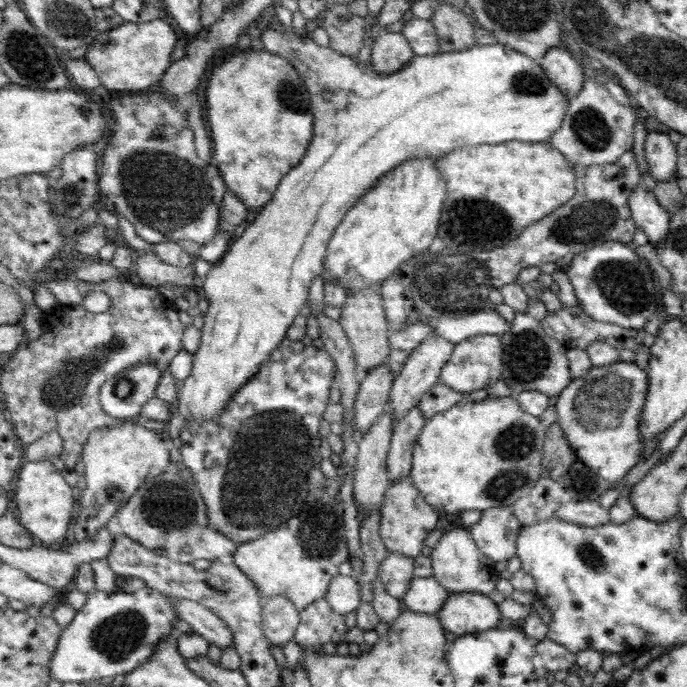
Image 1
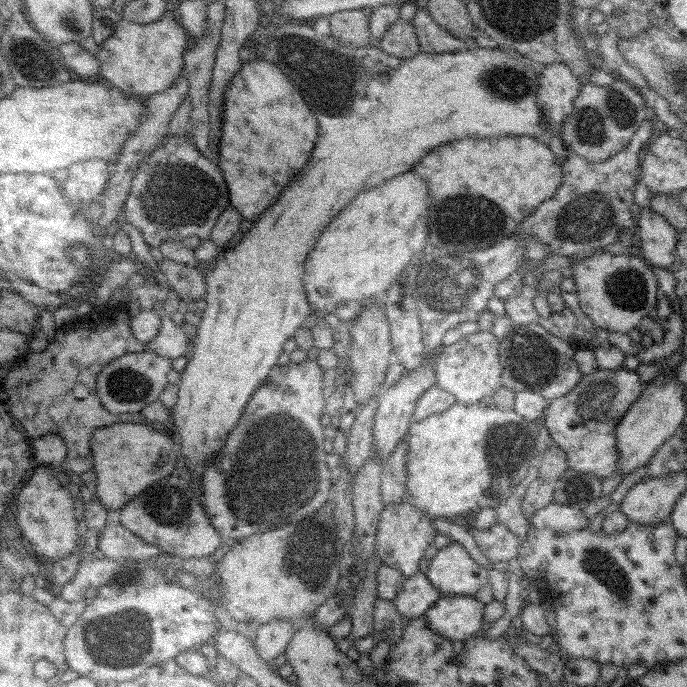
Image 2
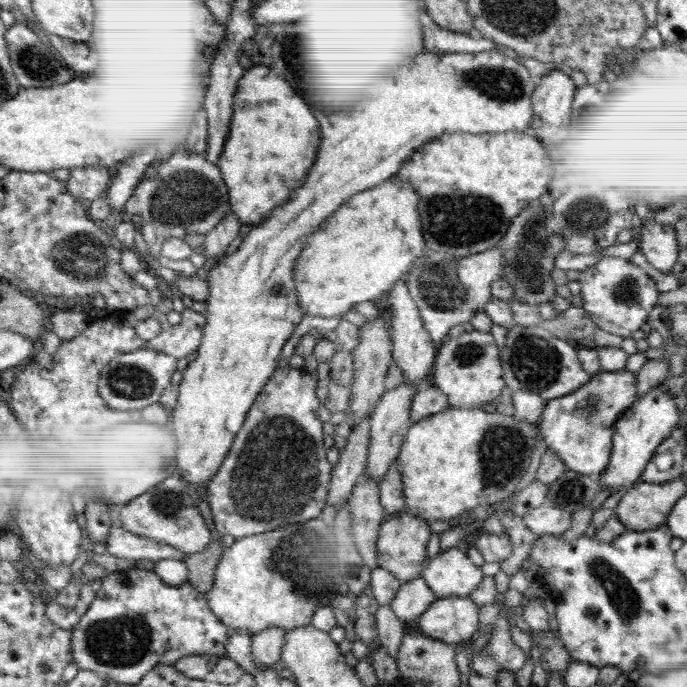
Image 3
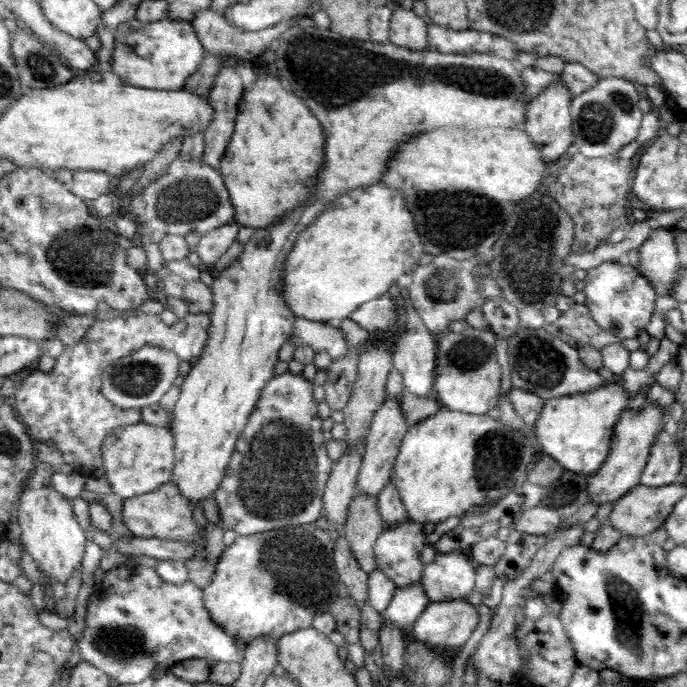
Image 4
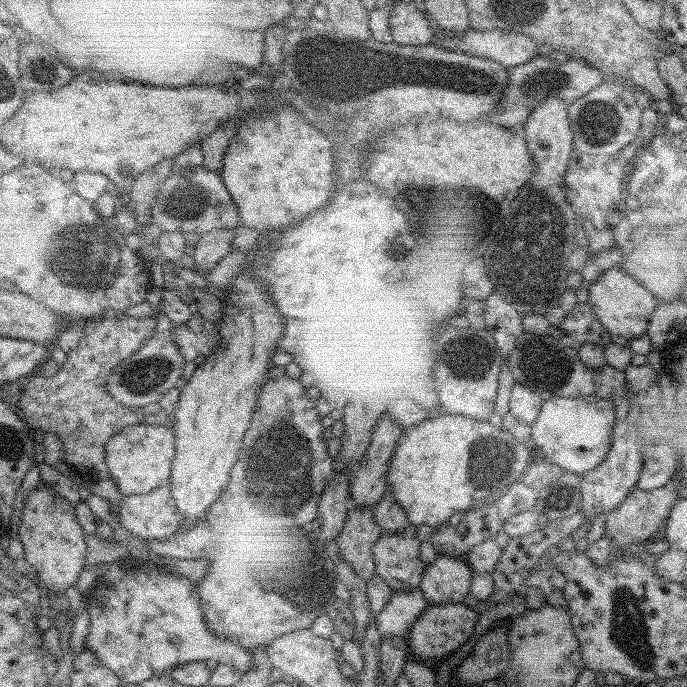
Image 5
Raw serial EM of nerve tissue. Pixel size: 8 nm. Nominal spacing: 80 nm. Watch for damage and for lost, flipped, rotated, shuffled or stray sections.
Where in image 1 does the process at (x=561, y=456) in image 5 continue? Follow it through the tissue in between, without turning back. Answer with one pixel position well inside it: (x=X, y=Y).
(x=598, y=413)

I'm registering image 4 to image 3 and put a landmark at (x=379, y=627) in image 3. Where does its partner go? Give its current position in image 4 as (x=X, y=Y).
(x=379, y=627)

